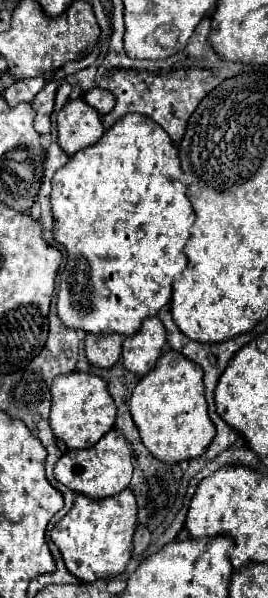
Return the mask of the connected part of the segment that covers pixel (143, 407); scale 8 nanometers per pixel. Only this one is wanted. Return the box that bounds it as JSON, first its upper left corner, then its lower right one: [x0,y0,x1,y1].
[129,350,215,464]

